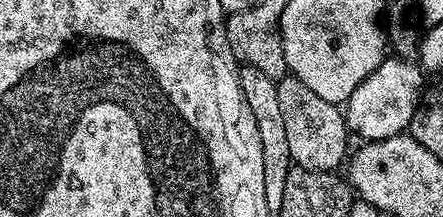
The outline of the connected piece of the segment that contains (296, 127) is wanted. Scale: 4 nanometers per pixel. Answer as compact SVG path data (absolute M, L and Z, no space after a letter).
M286 75L277 82L279 107L283 114L283 127L287 130L287 147L291 147L291 162L298 169L331 173L346 164L350 152L351 134L345 126L345 114L340 108L320 95L315 95L307 83Z

